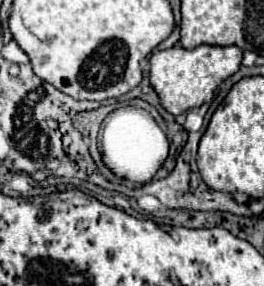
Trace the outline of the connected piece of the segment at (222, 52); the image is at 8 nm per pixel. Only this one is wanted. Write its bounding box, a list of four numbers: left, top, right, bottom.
[149,45,243,115]

